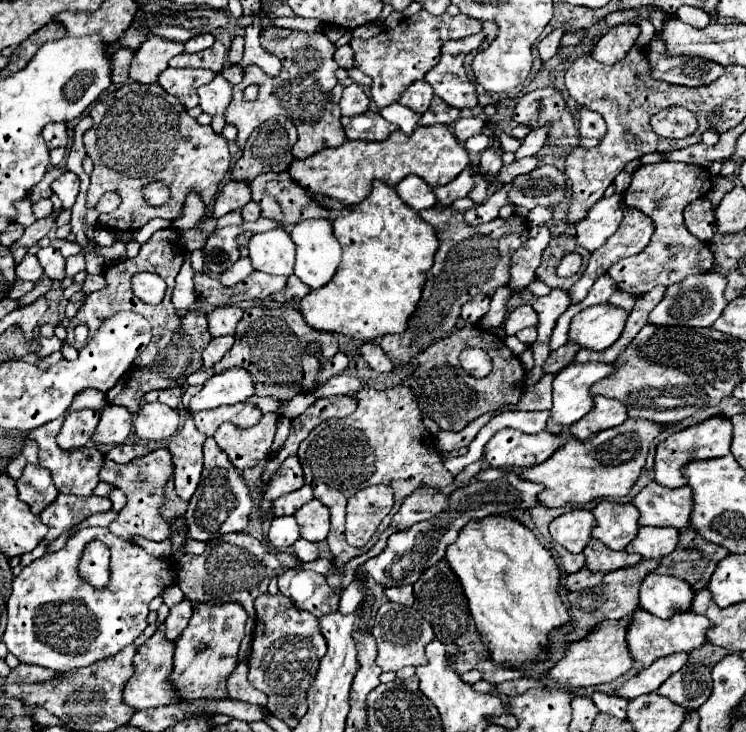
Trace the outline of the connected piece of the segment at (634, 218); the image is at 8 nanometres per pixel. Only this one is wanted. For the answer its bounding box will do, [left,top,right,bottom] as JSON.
[568,210,654,304]

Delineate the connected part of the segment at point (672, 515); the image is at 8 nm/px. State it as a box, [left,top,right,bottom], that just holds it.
[632,482,690,530]

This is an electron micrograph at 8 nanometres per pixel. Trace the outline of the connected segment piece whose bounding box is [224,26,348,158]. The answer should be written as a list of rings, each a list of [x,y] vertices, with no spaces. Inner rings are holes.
[[[268,26],[260,34],[260,44],[266,52],[282,60],[282,72],[280,76],[272,78],[264,74],[258,66],[244,68],[244,80],[234,86],[232,102],[224,112],[226,122],[238,128],[236,146],[242,150],[252,130],[258,128],[264,120],[278,114],[290,118],[298,130],[298,140],[294,144],[294,158],[308,158],[314,152],[320,152],[330,146],[342,146],[344,142],[348,142],[346,132],[340,124],[340,118],[342,118],[340,108],[332,100],[332,88],[338,82],[334,76],[338,64],[332,58],[336,48],[328,40],[328,36],[324,32],[300,32],[290,28]],[[274,38],[280,38],[280,40],[274,40]],[[250,84],[260,86],[260,96],[256,102],[242,100],[242,88]]]

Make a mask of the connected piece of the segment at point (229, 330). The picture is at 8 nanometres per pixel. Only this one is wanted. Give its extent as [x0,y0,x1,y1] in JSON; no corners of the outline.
[208,306,242,336]

